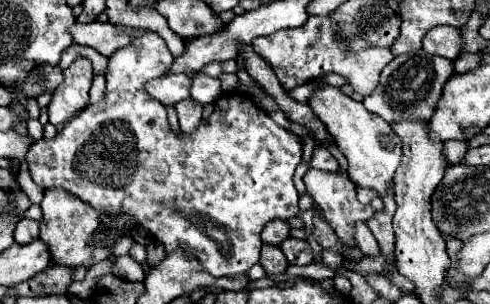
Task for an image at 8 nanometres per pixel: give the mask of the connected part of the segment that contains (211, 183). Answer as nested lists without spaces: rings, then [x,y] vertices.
[[[146,32],[144,36],[136,38],[124,50],[114,52],[110,56],[110,64],[108,64],[108,72],[106,72],[106,92],[104,92],[104,98],[98,104],[86,106],[78,116],[74,116],[68,124],[64,124],[64,128],[52,140],[38,140],[38,142],[34,142],[34,146],[30,146],[30,150],[26,152],[26,162],[28,162],[30,174],[32,174],[34,182],[40,188],[44,188],[44,190],[46,188],[64,188],[70,194],[76,194],[78,198],[82,198],[84,202],[92,204],[94,208],[98,208],[98,210],[102,210],[106,214],[116,214],[116,212],[128,212],[128,214],[132,214],[136,218],[136,222],[144,230],[148,230],[150,234],[154,234],[156,240],[164,242],[166,252],[176,250],[176,248],[190,250],[202,262],[204,270],[210,272],[216,278],[220,278],[220,276],[248,274],[248,270],[254,264],[258,264],[258,260],[260,260],[260,248],[262,248],[262,244],[260,244],[260,232],[262,232],[262,228],[268,222],[276,220],[276,218],[288,220],[288,218],[294,218],[298,214],[298,192],[294,188],[292,176],[294,176],[296,166],[302,160],[302,142],[298,140],[298,136],[294,136],[292,132],[288,132],[282,126],[278,126],[248,94],[242,94],[242,92],[222,94],[216,100],[214,114],[208,118],[208,122],[200,124],[198,130],[192,132],[192,134],[180,134],[180,136],[176,136],[170,130],[170,126],[168,126],[166,108],[162,106],[162,102],[150,98],[146,94],[146,88],[144,88],[148,80],[154,80],[154,78],[160,78],[160,76],[168,74],[172,62],[174,62],[174,58],[172,58],[170,50],[166,48],[166,42],[162,42],[162,36],[158,36],[156,32]]]

